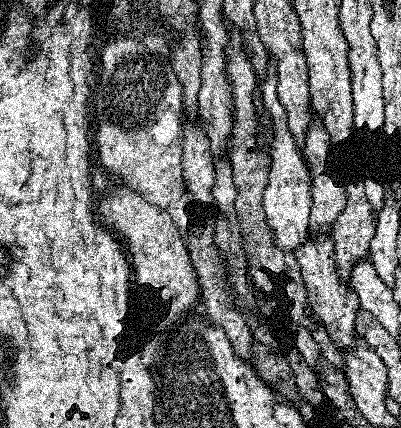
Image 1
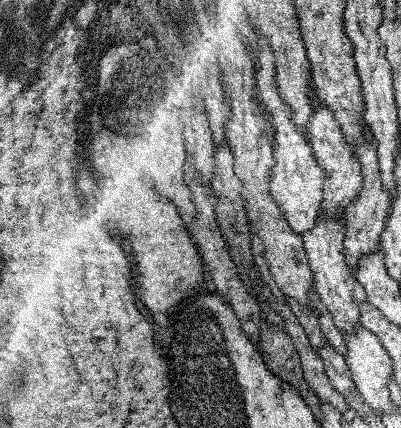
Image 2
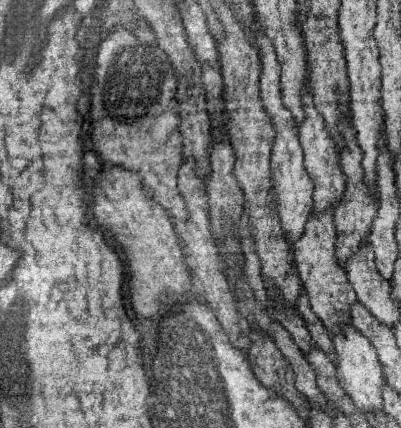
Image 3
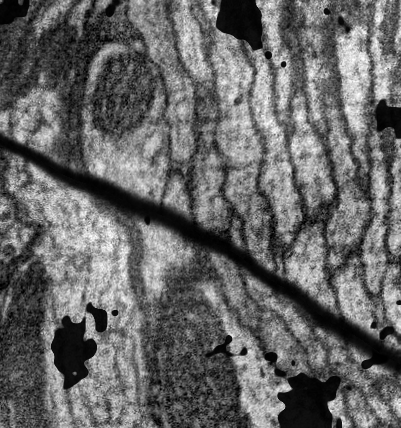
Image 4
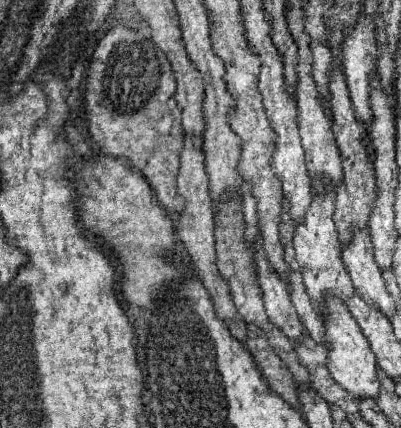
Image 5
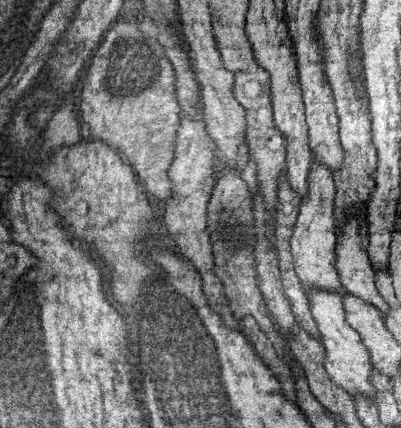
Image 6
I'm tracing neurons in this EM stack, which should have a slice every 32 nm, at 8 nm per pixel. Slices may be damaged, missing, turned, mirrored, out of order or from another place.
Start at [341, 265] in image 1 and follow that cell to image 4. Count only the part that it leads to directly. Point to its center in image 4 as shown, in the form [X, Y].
[349, 219]

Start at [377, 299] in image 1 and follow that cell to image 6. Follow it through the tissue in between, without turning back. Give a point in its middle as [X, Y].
[355, 270]

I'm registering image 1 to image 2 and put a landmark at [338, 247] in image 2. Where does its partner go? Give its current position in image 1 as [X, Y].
[328, 253]

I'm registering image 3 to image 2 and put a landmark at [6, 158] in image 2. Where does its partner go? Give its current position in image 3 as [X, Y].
[16, 141]

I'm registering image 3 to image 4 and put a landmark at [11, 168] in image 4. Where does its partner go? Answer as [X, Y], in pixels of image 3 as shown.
[1, 184]

